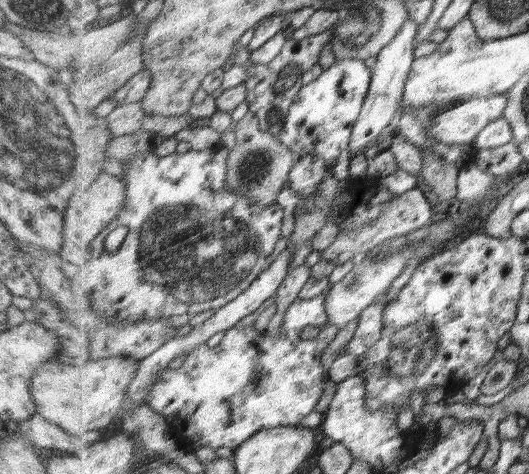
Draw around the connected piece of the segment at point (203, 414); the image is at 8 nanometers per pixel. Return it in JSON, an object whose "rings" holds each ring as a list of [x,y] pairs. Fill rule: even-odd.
{"rings":[[[327,289],[315,299],[295,301],[287,311],[279,337],[269,336],[267,329],[259,333],[253,323],[249,327],[237,325],[227,330],[218,346],[209,347],[206,343],[199,346],[181,367],[167,368],[155,378],[153,386],[149,386],[151,392],[147,396],[147,406],[159,414],[163,413],[169,423],[178,429],[179,438],[187,436],[191,441],[193,434],[197,435],[197,444],[211,446],[215,451],[223,446],[232,448],[234,452],[239,451],[243,443],[261,430],[300,425],[301,419],[316,411],[325,391],[325,383],[331,379],[330,370],[325,369],[321,359],[325,349],[337,339],[341,327],[331,322],[327,313],[329,292],[331,290]],[[307,327],[321,327],[322,330],[317,338],[307,340],[303,339],[303,331]]]}

